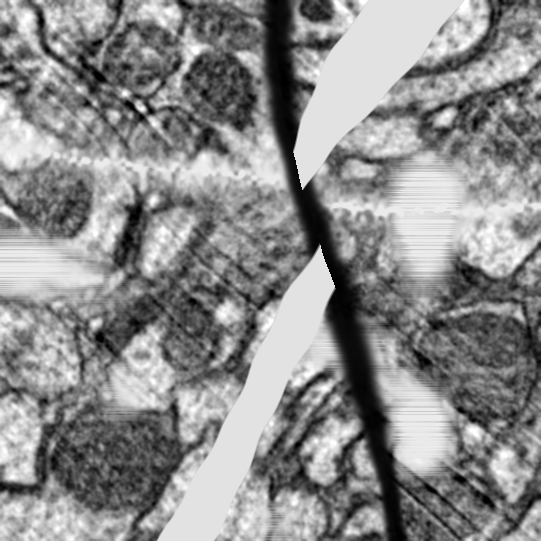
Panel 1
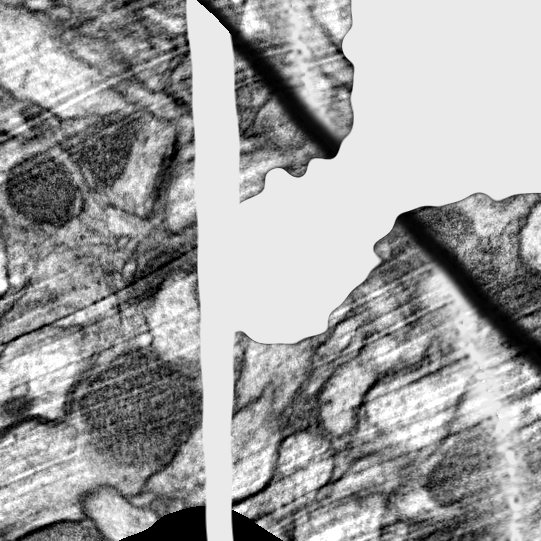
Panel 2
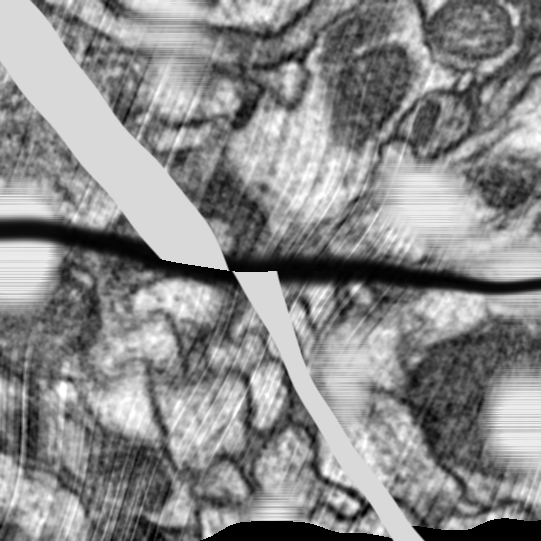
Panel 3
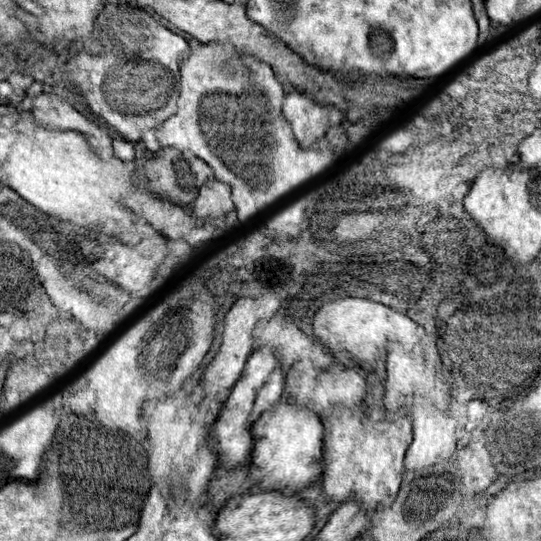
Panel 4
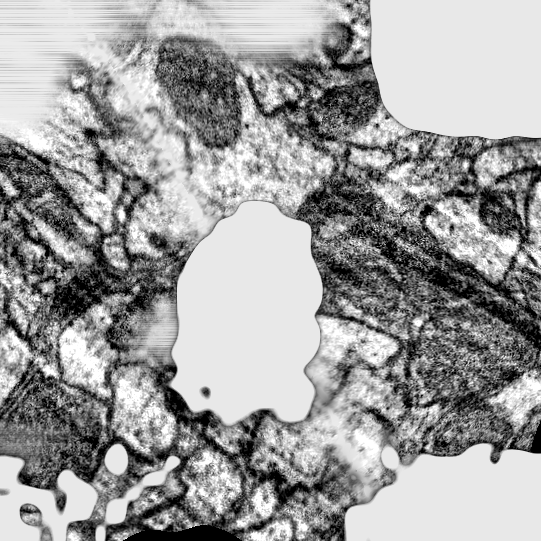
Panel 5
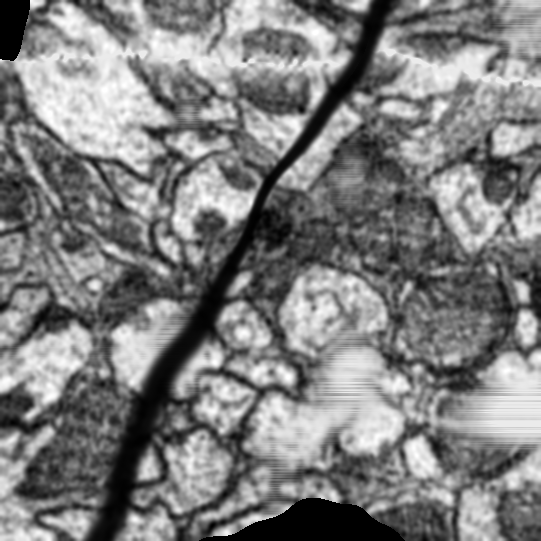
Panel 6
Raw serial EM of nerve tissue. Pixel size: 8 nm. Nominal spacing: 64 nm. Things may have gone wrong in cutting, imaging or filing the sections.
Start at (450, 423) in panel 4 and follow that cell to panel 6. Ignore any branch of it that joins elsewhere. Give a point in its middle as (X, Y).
(379, 422)

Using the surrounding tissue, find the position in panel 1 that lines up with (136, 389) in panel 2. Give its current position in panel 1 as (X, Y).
(102, 444)

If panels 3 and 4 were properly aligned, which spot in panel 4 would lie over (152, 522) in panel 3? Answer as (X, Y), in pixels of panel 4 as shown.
(419, 539)

